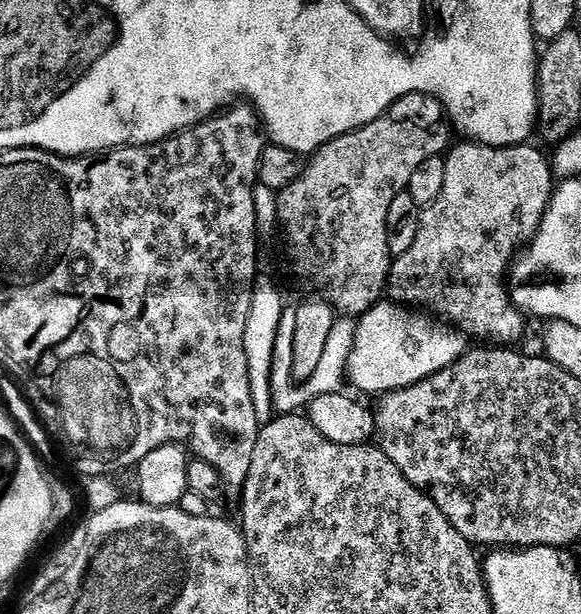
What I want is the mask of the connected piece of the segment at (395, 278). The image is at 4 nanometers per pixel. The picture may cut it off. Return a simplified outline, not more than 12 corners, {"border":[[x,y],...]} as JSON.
{"border":[[458,143],[386,295],[516,335],[505,278],[554,190],[533,145]]}

